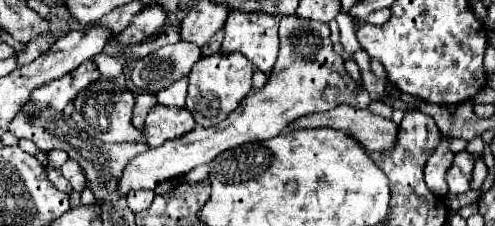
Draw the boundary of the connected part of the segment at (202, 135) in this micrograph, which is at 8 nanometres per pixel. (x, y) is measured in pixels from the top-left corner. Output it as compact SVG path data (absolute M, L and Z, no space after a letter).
M284 16L280 20L278 32L280 54L272 72L268 74L268 82L262 88L252 88L240 102L240 106L220 124L210 128L196 126L184 136L164 142L162 146L150 148L144 154L132 158L118 178L116 190L120 196L128 196L128 192L132 190L154 190L158 184L168 182L174 176L182 176L200 164L212 162L230 148L274 138L300 116L326 112L340 104L348 104L352 108L368 108L371 103L370 94L366 88L358 86L356 80L346 72L342 56L334 52L334 46L330 42L330 28L326 22Z

